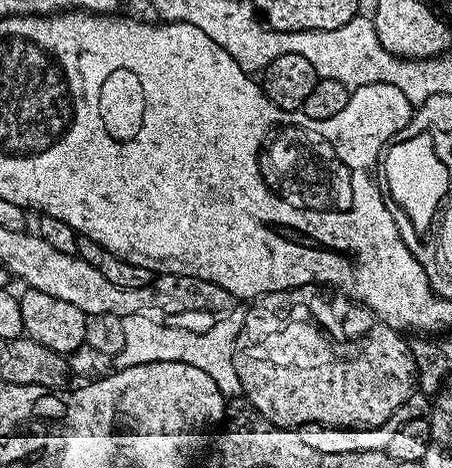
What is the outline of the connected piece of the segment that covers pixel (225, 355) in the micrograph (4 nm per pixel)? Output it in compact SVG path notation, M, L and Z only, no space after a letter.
M237 304L230 313L217 318L217 321L207 331L192 331L174 325L166 325L163 320L147 313L135 313L122 317L122 328L126 335L126 344L114 361L119 368L138 367L142 363L182 362L188 366L199 367L206 371L225 398L239 398L243 394L241 380L233 363L233 347L243 334L243 327L248 311L248 305Z

